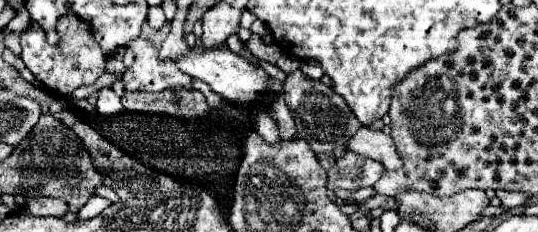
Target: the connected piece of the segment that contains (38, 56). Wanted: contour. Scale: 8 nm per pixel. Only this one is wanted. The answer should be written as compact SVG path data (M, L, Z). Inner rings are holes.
M64 16L58 20L58 34L60 34L60 44L50 46L44 38L44 32L36 26L30 24L26 32L20 36L22 42L22 60L26 68L46 84L46 88L56 90L60 94L70 94L80 86L92 86L102 74L106 66L106 56L90 36L90 26L84 20L76 20L74 16Z

